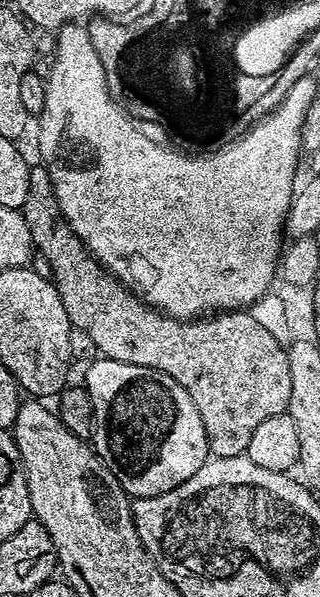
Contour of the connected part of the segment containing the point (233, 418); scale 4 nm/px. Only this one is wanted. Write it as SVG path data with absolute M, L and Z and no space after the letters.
M41 163L35 164L30 170L28 196L24 198L21 211L24 223L28 223L37 256L48 261L48 267L51 268L50 280L54 282L60 295L60 303L64 303L64 311L68 311L71 326L85 331L95 341L101 356L120 363L132 363L136 367L152 367L164 375L172 375L172 379L176 379L176 383L180 383L180 387L184 387L184 391L192 395L192 403L196 403L200 419L204 419L208 447L214 457L243 456L256 427L260 427L264 419L272 419L272 415L280 415L289 410L292 371L287 346L277 342L267 328L260 327L250 312L223 311L201 319L183 319L169 317L161 309L152 308L111 275L90 254L76 231L72 231L60 211L60 203L56 203L52 179L46 166Z

